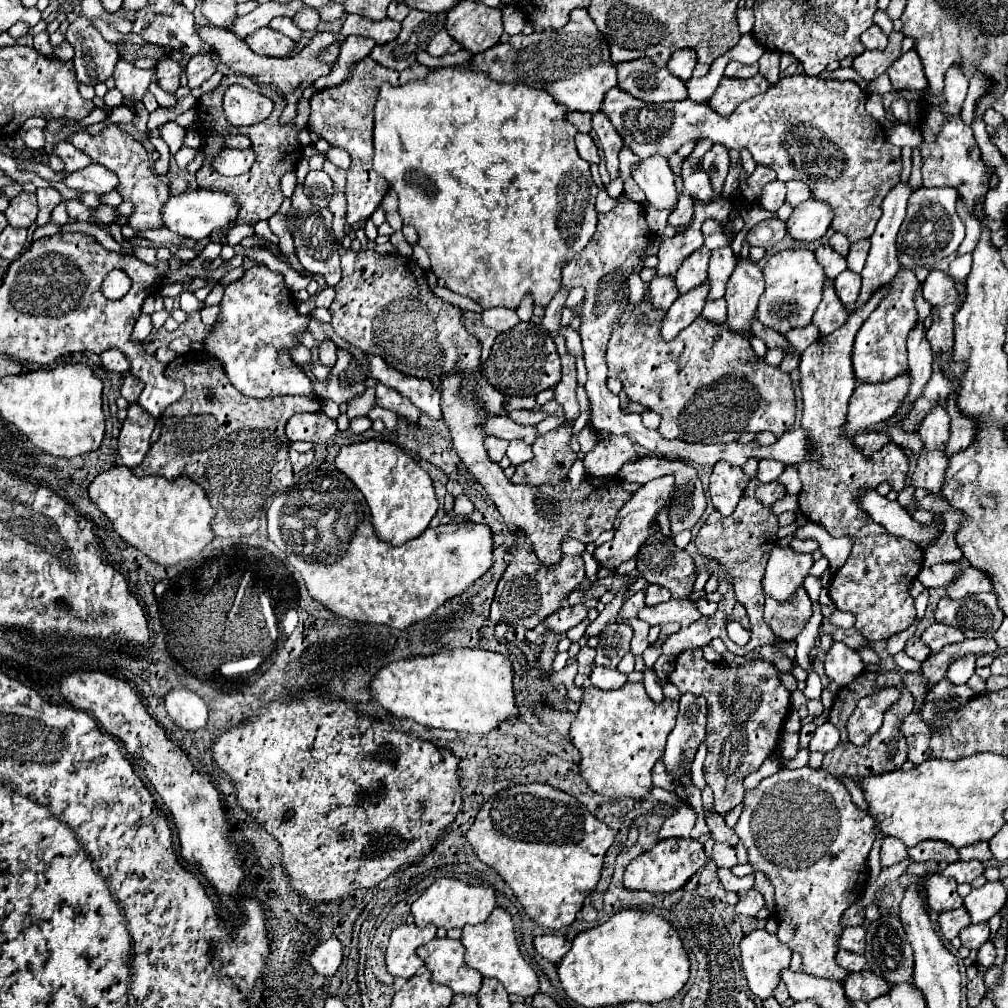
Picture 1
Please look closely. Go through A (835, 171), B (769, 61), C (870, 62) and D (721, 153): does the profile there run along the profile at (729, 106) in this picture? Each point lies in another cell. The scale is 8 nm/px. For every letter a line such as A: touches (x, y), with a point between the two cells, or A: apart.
A: touches (737, 105)
B: touches (765, 77)
C: apart
D: apart

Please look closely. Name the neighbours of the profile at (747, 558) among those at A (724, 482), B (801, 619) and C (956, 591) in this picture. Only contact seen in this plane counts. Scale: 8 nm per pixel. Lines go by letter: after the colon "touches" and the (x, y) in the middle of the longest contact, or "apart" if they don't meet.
A: touches (733, 509)
B: touches (766, 622)
C: apart

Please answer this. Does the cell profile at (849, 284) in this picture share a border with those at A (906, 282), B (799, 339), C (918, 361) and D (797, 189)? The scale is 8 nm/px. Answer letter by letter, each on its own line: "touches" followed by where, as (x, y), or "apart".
A: apart
B: apart
C: apart
D: apart

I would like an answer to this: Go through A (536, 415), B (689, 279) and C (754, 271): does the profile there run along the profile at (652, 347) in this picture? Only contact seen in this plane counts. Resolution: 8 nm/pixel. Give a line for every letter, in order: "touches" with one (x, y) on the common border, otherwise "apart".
A: apart
B: apart
C: touches (735, 332)

